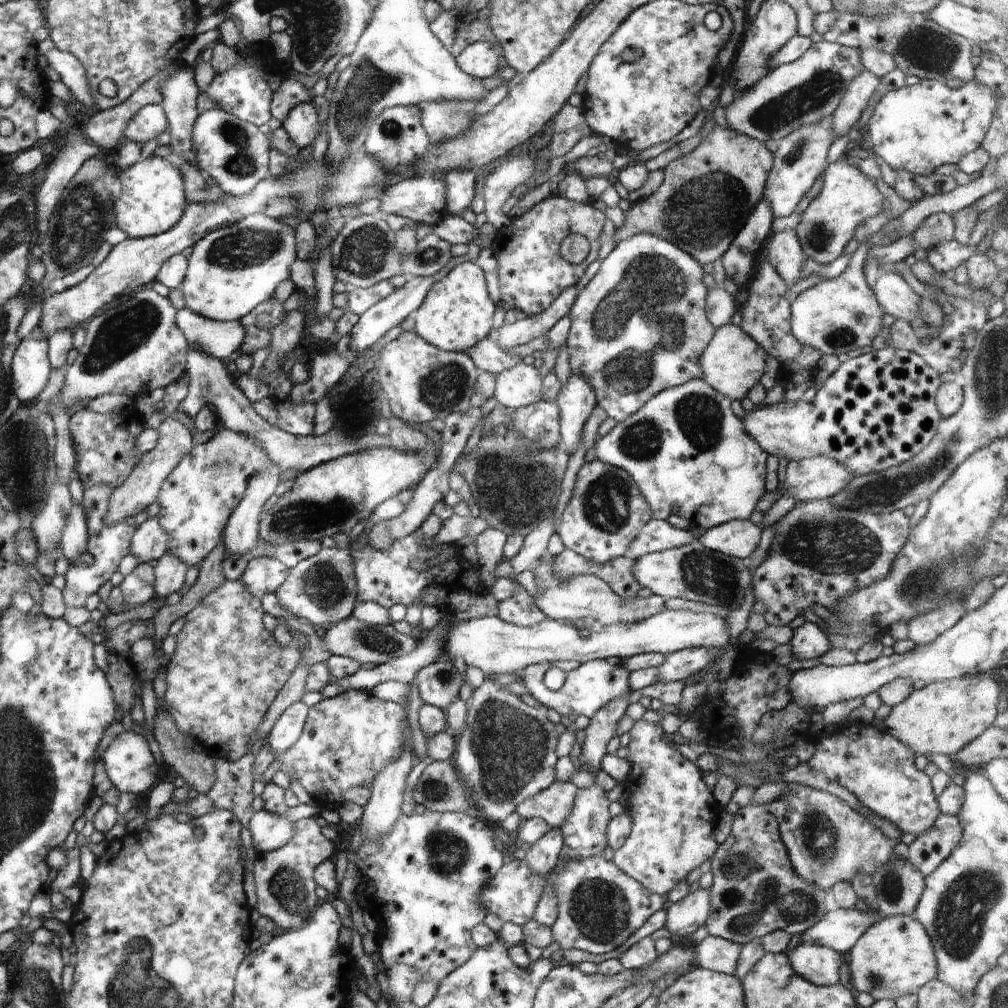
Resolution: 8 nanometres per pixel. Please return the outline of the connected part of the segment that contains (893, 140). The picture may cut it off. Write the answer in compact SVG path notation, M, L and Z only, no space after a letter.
M920 79L917 84L906 85L882 96L867 124L866 143L871 153L883 158L892 169L902 169L913 175L931 175L938 167L959 163L964 156L981 146L994 118L997 96L996 90L974 80L965 82L958 88L951 88L940 81Z

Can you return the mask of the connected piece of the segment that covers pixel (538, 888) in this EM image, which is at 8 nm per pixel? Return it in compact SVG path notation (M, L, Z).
M511 858L510 863L504 863L482 889L481 901L490 913L497 914L504 923L510 921L522 926L533 918L546 879L547 876L539 877L534 874L528 864L525 863L525 860Z

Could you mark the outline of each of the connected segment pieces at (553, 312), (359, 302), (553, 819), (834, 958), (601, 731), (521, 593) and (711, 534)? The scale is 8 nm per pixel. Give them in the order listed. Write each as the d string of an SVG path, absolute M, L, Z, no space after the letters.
M576 285L565 288L540 314L493 330L494 340L505 350L544 336L563 316L569 314L578 293Z
M396 275L385 281L380 281L367 289L360 287L352 288L347 292L347 308L360 316L367 308L370 308L373 303L381 301L389 294L392 294L397 288L400 288L408 281L408 278L409 277L405 275Z
M556 780L536 796L522 801L515 811L522 819L538 817L547 822L551 829L560 829L571 815L578 789L570 781Z
M795 941L786 951L791 968L798 976L818 986L838 985L838 968L843 957L831 948Z
M630 693L618 697L616 700L603 706L590 719L585 728L585 739L581 753L586 760L585 767L597 774L601 770L600 763L606 756L608 743L615 735L616 724L626 712Z
M516 580L513 581L517 584L517 592L514 596L499 602L496 616L504 622L525 627L537 625L546 619L547 616L536 607L531 594Z
M732 519L709 528L699 541L711 551L748 560L760 544L761 529L750 520Z

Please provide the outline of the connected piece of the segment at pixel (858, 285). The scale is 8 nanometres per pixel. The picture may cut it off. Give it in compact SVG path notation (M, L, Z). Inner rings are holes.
M876 215L862 221L855 230L855 238L859 242L852 254L846 270L833 279L807 288L800 292L791 303L791 334L802 345L819 350L825 358L842 360L850 353L859 353L864 346L877 345L878 332L882 328L882 317L885 312L877 301L874 291L868 287L864 279L864 261L869 254L870 236L885 226L884 220Z

